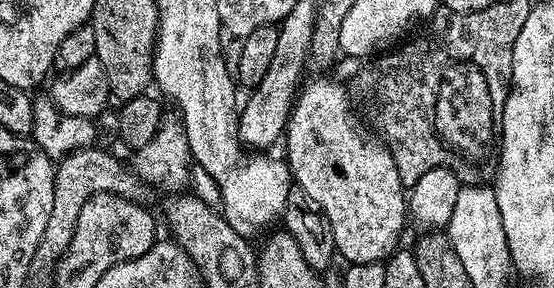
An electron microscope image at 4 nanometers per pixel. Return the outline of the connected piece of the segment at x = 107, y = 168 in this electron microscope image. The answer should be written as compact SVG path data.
M99 148L73 150L61 159L54 167L54 191L52 192L52 213L48 215L48 224L44 227L42 246L58 246L64 248L72 240L72 232L76 230L76 220L80 217L80 208L84 208L86 201L97 194L119 194L121 198L130 198L133 202L141 203L142 197L148 191L147 183L143 182L129 165L122 166L122 162L114 154Z

